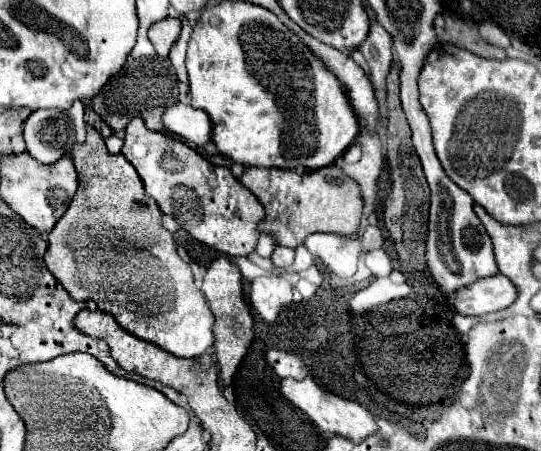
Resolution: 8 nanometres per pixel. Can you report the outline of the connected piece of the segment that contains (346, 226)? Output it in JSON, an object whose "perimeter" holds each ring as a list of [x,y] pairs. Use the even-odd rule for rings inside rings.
{"perimeter":[[[329,165],[309,173],[295,173],[287,169],[245,169],[239,183],[247,187],[265,207],[267,219],[261,221],[259,231],[273,233],[277,245],[297,249],[307,235],[315,231],[355,237],[363,215],[363,195],[357,181],[345,175],[339,165]]]}

